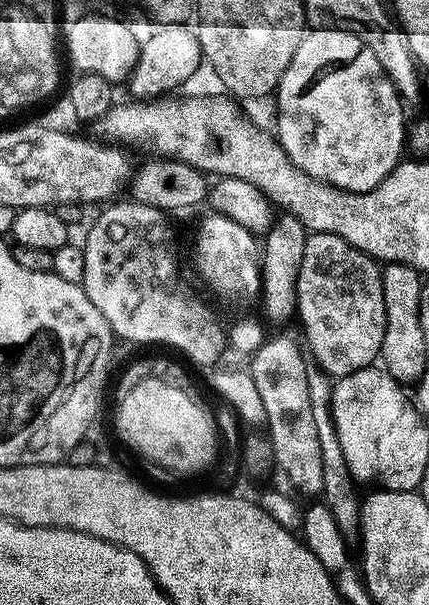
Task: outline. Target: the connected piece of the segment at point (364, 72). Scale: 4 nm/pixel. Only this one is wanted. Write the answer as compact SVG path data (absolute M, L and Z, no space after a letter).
M337 28L332 30L311 29L306 37L303 38L300 48L296 48L296 56L292 56L292 64L288 64L284 76L278 82L277 98L278 130L276 129L276 137L278 143L281 144L286 155L296 165L304 172L308 172L308 176L312 176L316 180L327 182L328 185L335 186L341 190L351 190L357 194L368 192L372 188L376 188L380 184L380 180L384 180L384 176L391 174L403 157L402 145L405 147L408 142L408 121L406 122L405 116L402 115L403 99L400 97L398 89L392 84L392 80L384 72L380 60L376 60L376 52L372 52L372 48L368 48L368 44L364 44L364 40L352 36L352 32Z

